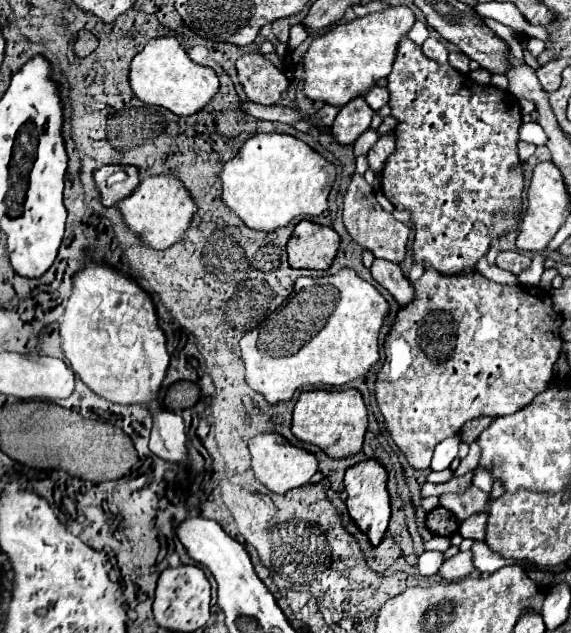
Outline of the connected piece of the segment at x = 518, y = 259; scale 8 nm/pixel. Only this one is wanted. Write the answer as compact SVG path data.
M502 251L502 253L498 255L498 259L496 259L496 265L498 265L500 269L512 271L512 273L516 273L516 275L522 273L524 269L528 269L530 263L532 263L532 257L530 257L528 253L518 253L518 251L514 251L514 253Z

